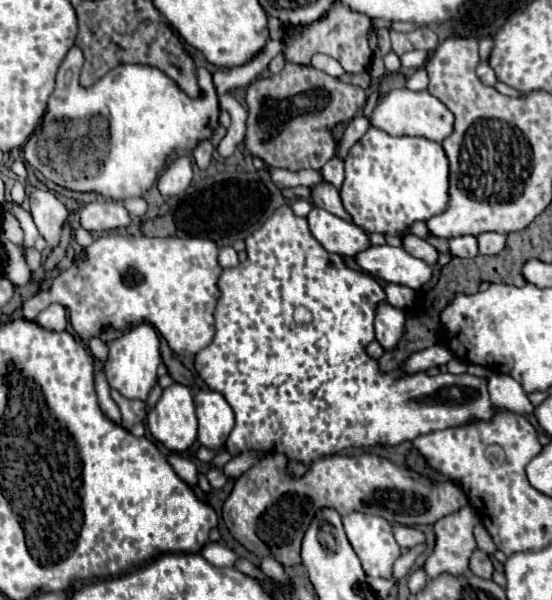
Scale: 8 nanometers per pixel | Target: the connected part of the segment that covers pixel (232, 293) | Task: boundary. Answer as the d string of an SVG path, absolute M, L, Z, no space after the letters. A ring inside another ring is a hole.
M281 206L277 208L271 218L255 232L251 232L245 240L247 244L247 260L241 262L235 268L227 268L223 270L221 278L219 278L219 290L221 296L217 300L217 308L215 308L215 338L213 342L203 348L197 356L195 356L195 372L199 374L199 378L215 392L223 394L225 400L229 402L229 406L235 412L235 428L229 434L227 442L225 442L225 450L229 454L233 454L233 458L223 466L223 472L227 478L239 478L243 472L247 472L265 452L279 452L285 454L289 460L301 460L305 464L321 458L321 456L331 456L337 454L341 448L367 448L367 446L381 446L381 448L391 448L397 446L401 442L411 442L421 434L429 434L435 430L443 430L443 428L451 428L451 426L461 426L467 420L475 418L475 420L489 420L495 414L495 406L489 400L489 392L487 392L487 382L485 378L477 378L471 374L435 374L429 376L427 372L417 372L417 374L407 374L405 370L397 368L391 372L381 372L379 364L375 358L371 358L367 354L367 344L373 342L373 308L377 306L379 300L385 298L385 292L381 288L381 284L371 278L365 272L357 272L345 266L343 258L337 254L329 254L309 232L307 220L299 218L293 214L293 210L289 206ZM297 310L305 310L303 316L297 316Z

